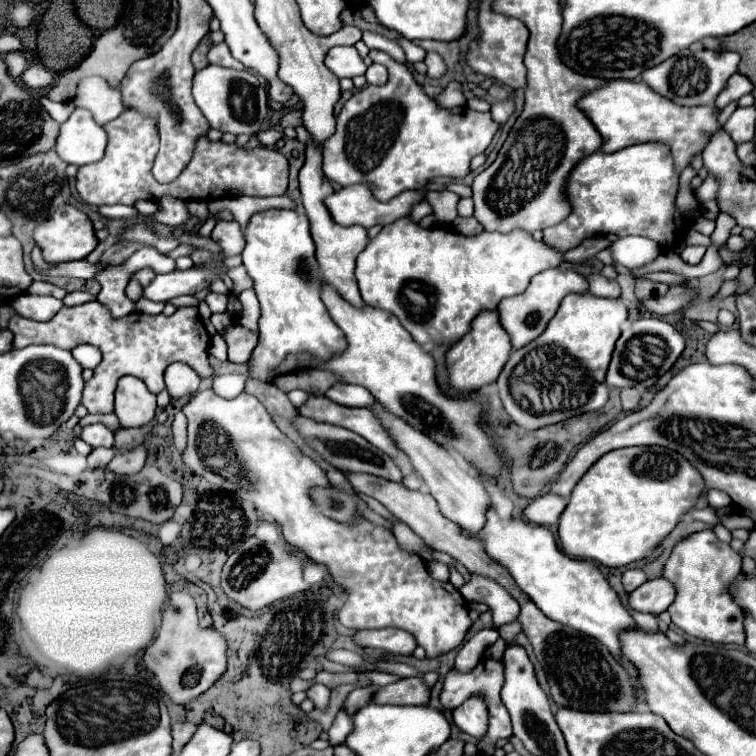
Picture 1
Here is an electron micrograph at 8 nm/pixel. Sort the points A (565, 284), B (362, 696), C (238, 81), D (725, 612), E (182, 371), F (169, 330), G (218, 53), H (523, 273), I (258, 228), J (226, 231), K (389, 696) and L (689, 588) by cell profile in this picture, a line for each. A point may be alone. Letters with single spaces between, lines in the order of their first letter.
A
B
C
D L
E
F
G
H
I
J
K

